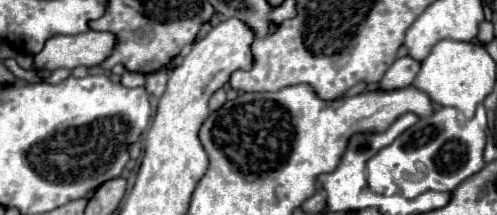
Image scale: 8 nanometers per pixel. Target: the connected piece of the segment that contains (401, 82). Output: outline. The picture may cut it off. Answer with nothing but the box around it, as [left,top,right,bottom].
[380,55,420,89]

